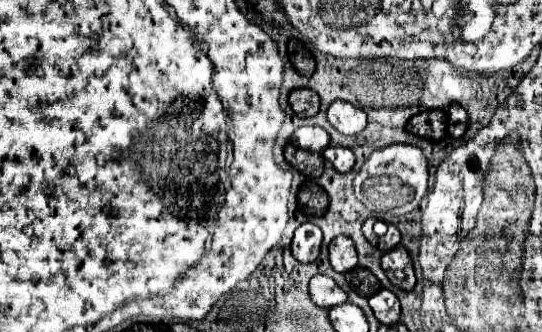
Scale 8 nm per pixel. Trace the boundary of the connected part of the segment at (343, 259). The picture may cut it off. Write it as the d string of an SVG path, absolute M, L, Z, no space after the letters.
M338 236L328 246L330 252L330 264L336 272L346 272L358 264L354 242L348 236Z

